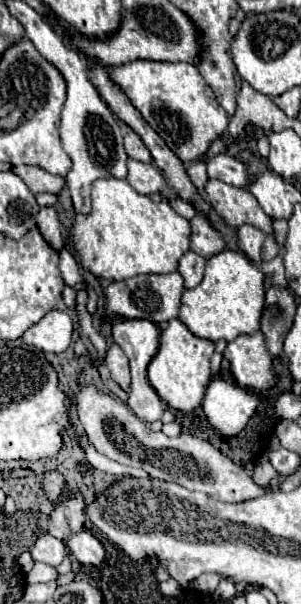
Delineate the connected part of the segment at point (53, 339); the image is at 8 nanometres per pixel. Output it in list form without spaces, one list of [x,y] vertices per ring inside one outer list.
[[[50,311],[22,335],[22,341],[44,353],[62,353],[72,343],[72,331],[74,321],[68,313]]]

